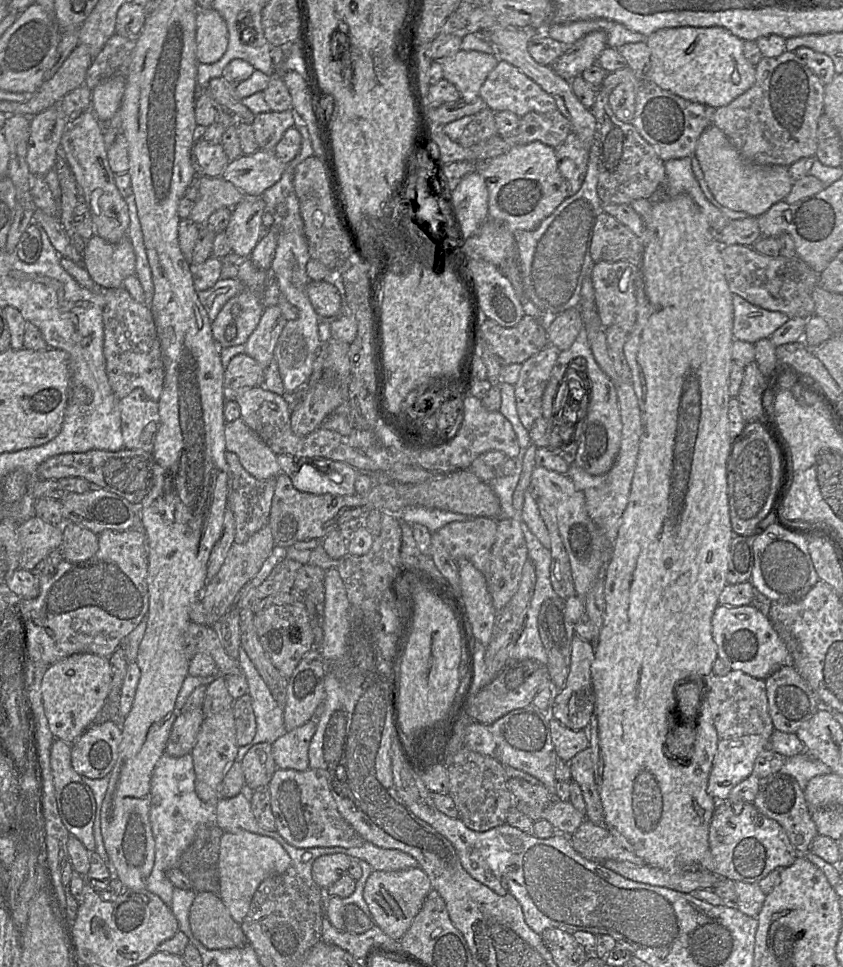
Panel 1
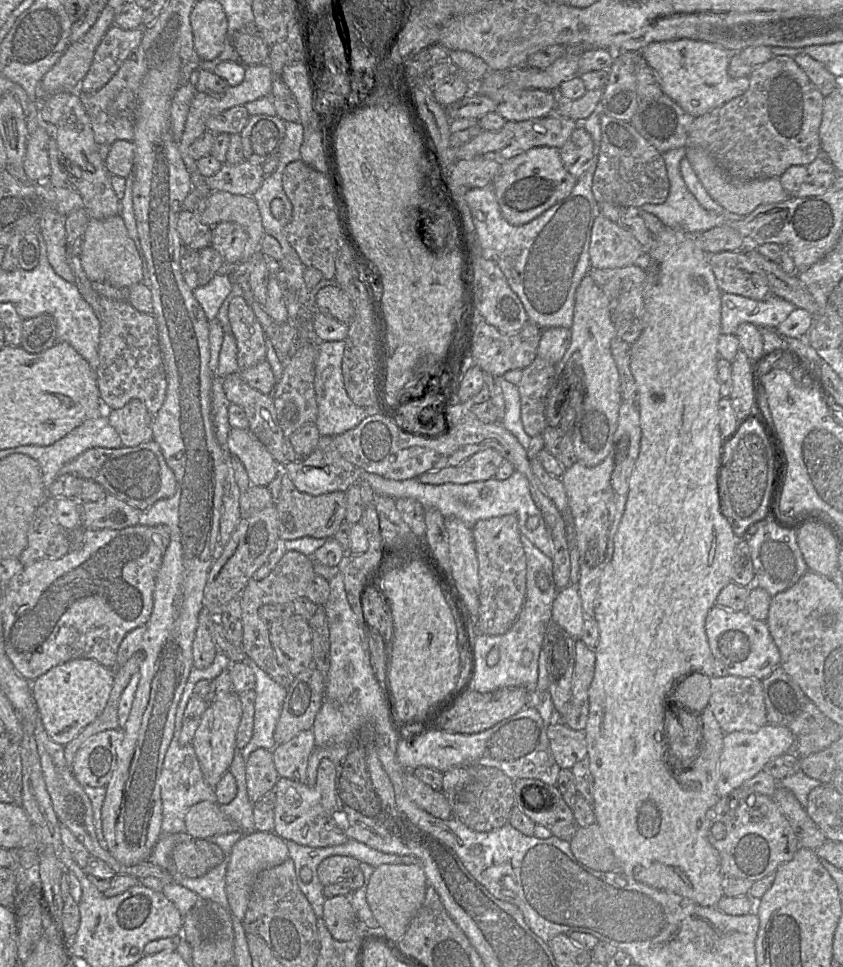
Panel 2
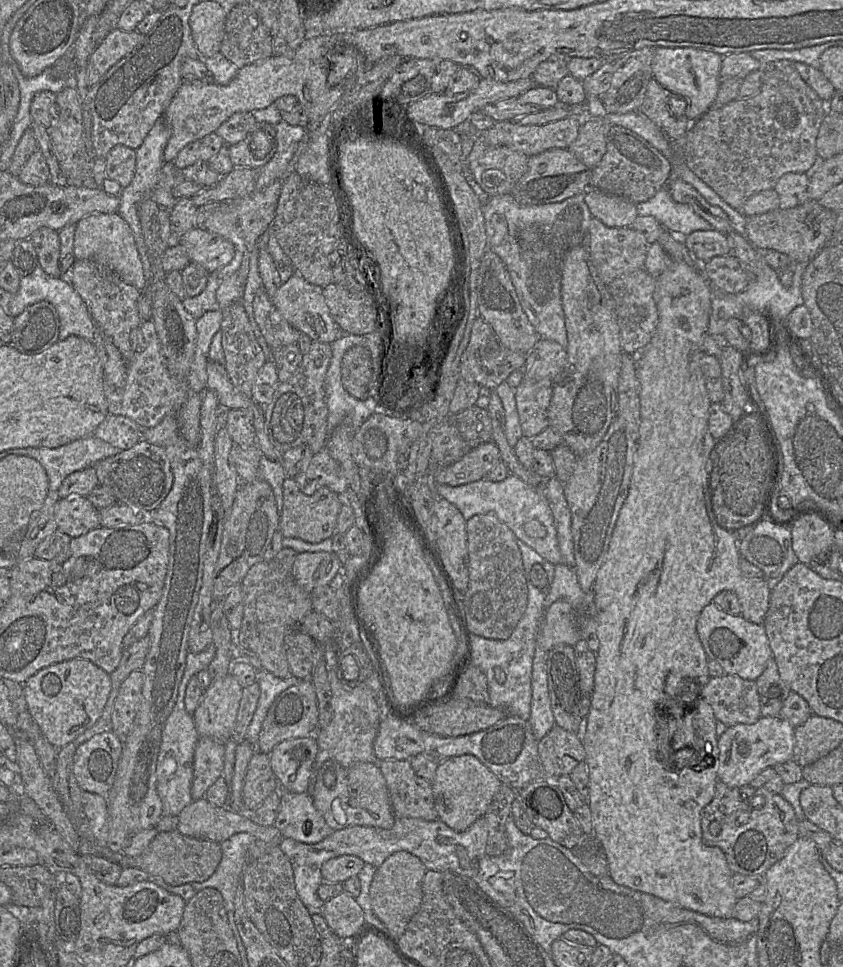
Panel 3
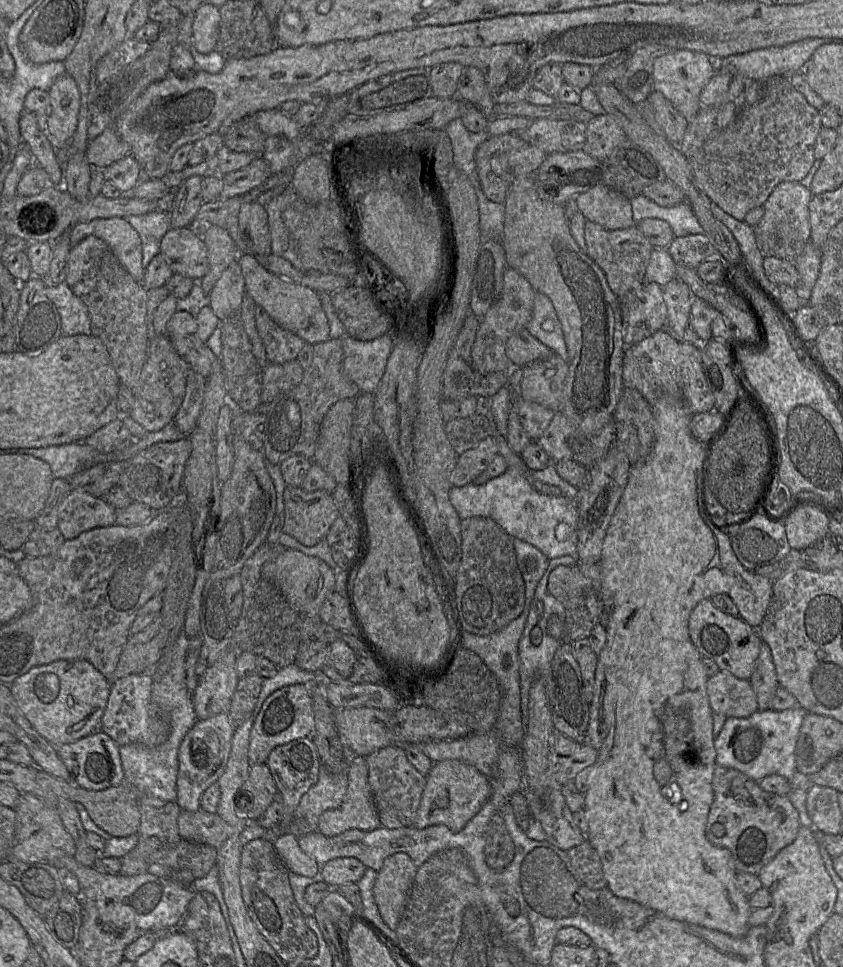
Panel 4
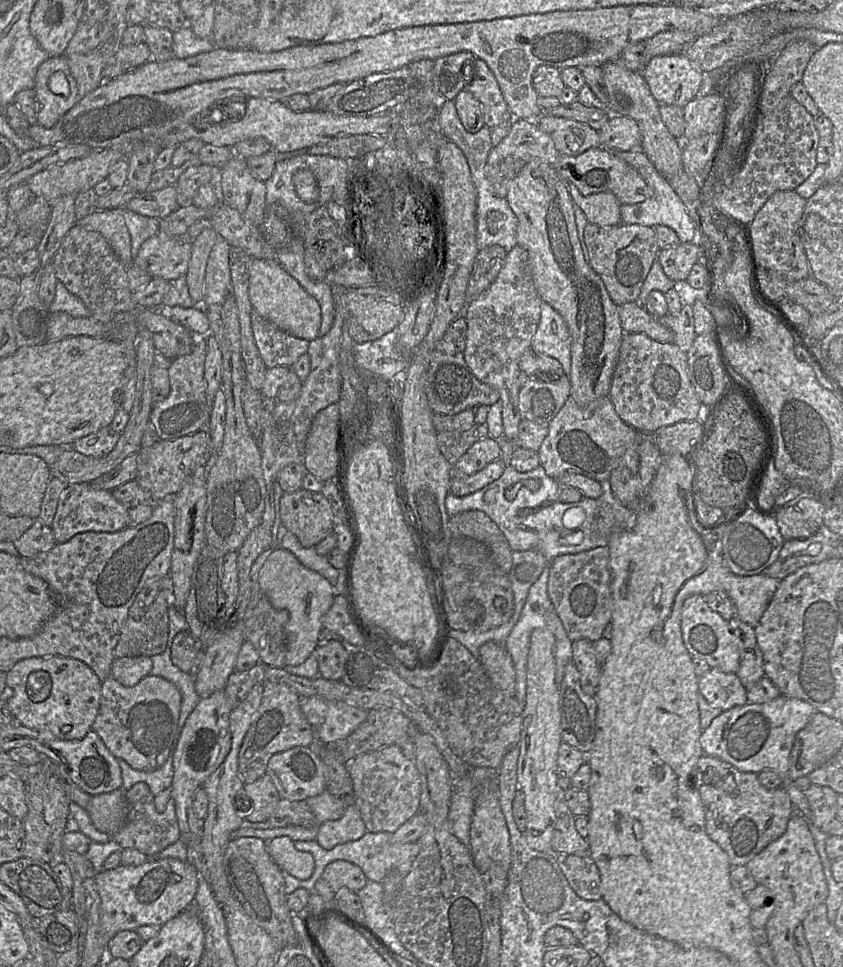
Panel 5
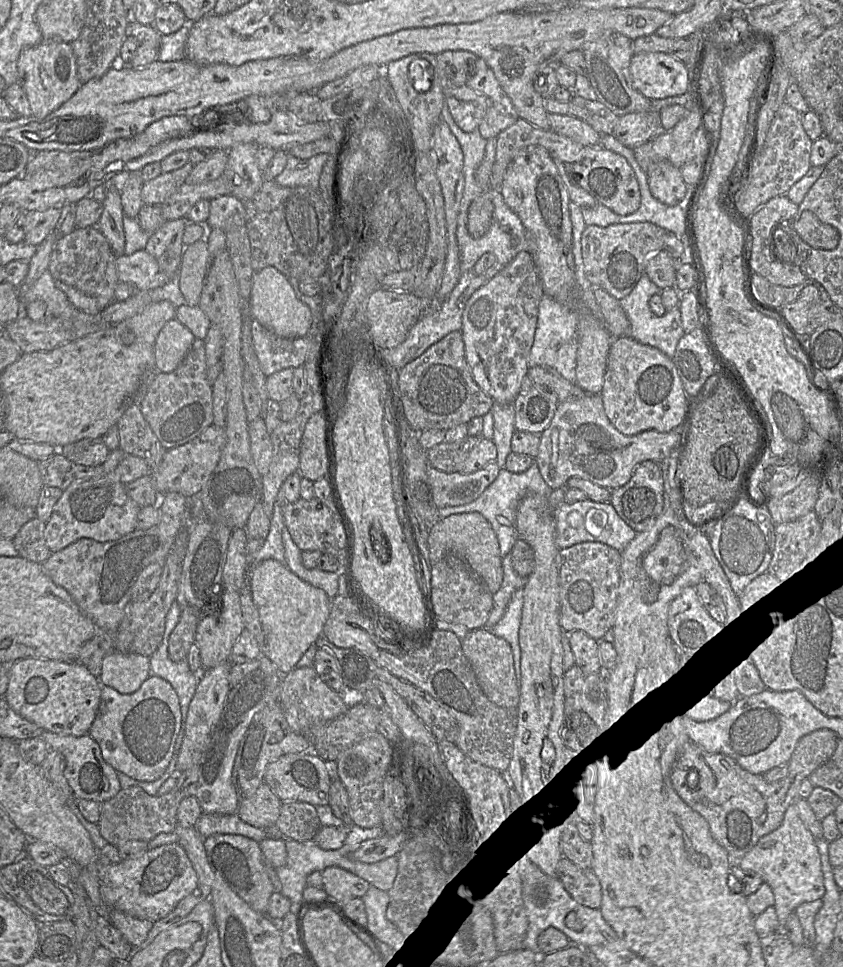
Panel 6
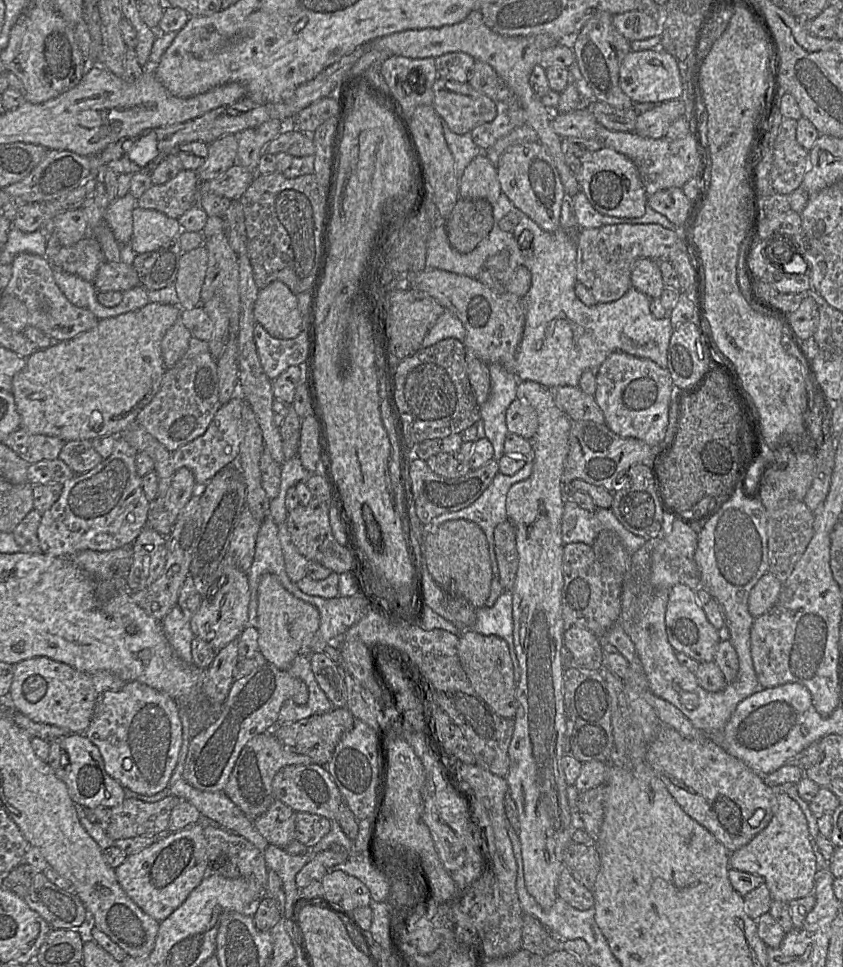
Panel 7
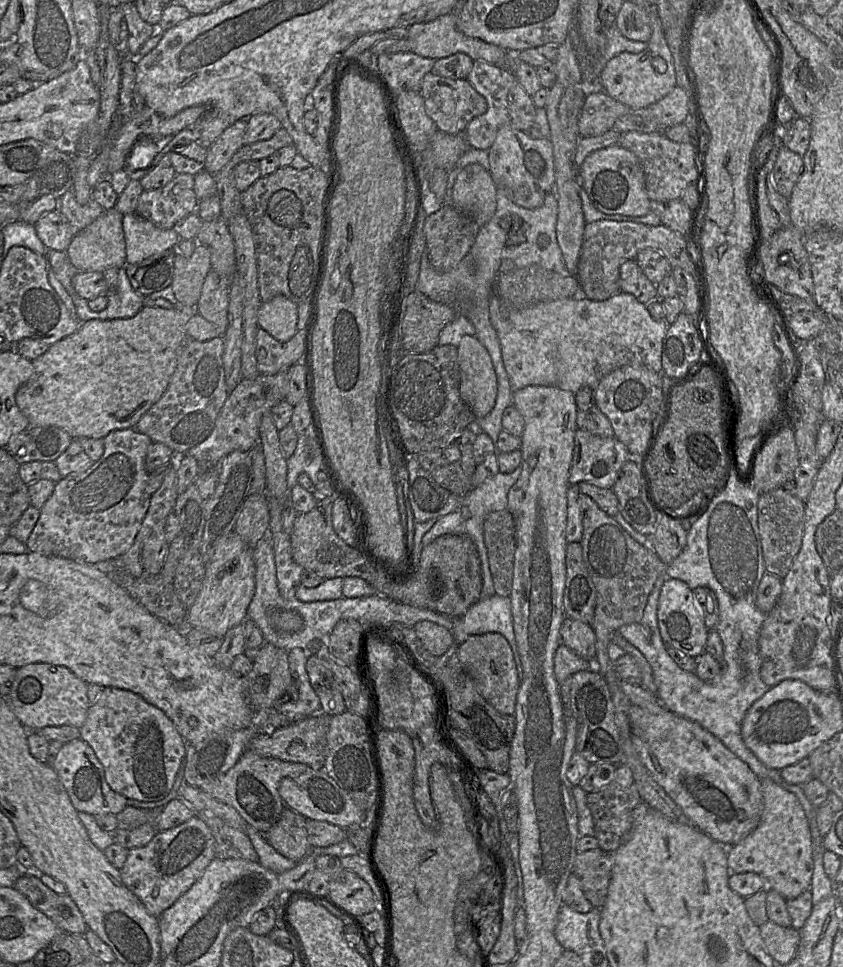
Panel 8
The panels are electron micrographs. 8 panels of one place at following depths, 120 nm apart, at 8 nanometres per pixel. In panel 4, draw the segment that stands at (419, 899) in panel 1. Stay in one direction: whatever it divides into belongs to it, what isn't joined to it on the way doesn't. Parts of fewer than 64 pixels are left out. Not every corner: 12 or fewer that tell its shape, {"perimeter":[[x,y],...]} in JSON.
{"perimeter":[[388,856],[374,882],[382,920],[396,930],[418,867]]}

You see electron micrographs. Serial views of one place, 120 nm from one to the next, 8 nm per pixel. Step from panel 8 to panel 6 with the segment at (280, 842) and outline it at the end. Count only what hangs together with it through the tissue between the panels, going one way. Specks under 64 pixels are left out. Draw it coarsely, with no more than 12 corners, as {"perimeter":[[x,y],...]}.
{"perimeter":[[263,782],[241,798],[236,814],[247,824],[275,825],[282,804]]}

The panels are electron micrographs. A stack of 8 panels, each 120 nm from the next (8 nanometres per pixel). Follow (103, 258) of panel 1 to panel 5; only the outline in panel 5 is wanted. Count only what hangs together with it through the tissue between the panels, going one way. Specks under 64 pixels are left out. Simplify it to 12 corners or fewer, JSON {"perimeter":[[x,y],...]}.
{"perimeter":[[123,208],[93,210],[76,224],[99,232],[132,265]]}

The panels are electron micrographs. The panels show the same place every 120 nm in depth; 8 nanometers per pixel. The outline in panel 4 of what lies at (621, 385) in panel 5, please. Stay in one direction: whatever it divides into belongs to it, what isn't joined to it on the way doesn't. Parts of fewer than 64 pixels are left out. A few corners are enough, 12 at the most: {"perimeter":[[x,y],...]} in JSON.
{"perimeter":[[659,330],[625,348],[624,388],[714,410],[700,349]]}

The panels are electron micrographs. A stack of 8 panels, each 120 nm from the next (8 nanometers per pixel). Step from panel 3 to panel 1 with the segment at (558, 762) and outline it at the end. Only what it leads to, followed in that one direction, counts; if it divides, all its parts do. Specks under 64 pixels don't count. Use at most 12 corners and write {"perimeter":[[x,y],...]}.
{"perimeter":[[549,721],[558,757],[569,762],[589,747],[587,730]]}

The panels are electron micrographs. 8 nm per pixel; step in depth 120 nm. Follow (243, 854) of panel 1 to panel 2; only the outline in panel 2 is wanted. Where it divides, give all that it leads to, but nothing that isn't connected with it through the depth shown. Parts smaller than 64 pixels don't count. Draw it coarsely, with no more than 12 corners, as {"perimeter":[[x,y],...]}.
{"perimeter":[[256,830],[232,848],[225,890],[242,922],[256,876],[289,852],[275,832]]}

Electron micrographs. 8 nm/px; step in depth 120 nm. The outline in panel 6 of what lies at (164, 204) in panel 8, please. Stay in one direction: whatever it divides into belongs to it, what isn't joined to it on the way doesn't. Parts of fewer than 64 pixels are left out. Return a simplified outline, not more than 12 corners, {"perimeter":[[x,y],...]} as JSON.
{"perimeter":[[194,164],[145,182],[144,205],[161,206],[186,182]]}

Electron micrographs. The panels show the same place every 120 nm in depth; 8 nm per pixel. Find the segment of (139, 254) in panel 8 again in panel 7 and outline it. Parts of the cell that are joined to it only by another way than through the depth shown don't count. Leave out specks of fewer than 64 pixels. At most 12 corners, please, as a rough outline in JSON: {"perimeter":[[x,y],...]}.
{"perimeter":[[135,207],[130,245],[138,255],[179,236],[178,219]]}

